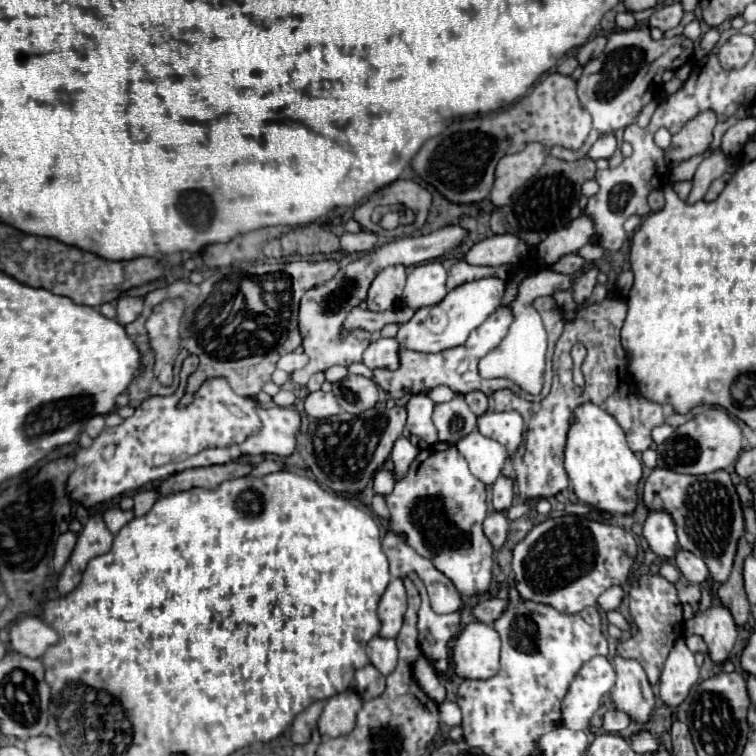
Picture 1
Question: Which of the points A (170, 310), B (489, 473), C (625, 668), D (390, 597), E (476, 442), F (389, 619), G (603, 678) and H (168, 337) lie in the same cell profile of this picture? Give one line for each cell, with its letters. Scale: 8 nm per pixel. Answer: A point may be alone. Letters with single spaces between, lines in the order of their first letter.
A H
B E
C
D F
G

